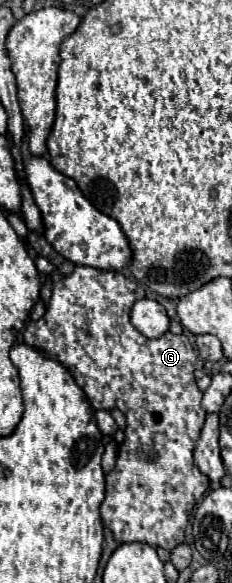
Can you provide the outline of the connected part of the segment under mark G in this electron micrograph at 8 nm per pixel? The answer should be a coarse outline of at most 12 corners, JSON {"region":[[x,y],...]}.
{"region":[[55,270],[23,340],[127,420],[101,518],[173,550],[209,478],[185,334],[121,272]]}

